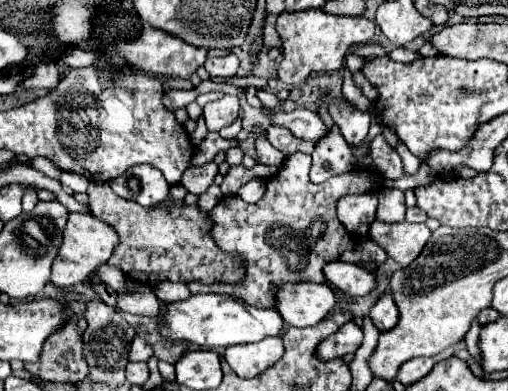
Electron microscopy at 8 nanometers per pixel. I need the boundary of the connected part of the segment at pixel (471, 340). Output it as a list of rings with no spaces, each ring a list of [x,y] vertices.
[[[477,319],[474,320],[470,330],[466,334],[464,340],[466,342],[467,350],[470,355],[477,361],[478,365],[482,368],[482,358],[478,347],[478,336],[480,332],[480,326]]]

